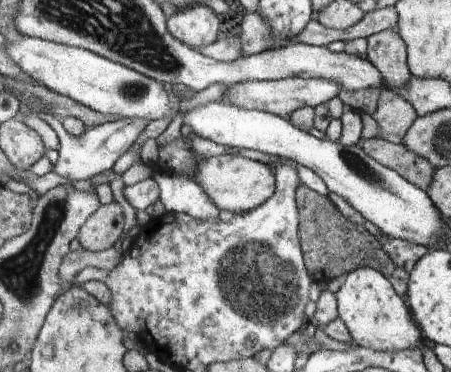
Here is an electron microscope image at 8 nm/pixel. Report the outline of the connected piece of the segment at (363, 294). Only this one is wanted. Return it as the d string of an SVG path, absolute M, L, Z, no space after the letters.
M358 268L348 274L346 283L337 292L339 312L342 320L354 336L357 345L383 352L398 352L419 347L420 330L416 328L406 302L396 294L390 279L376 268Z

